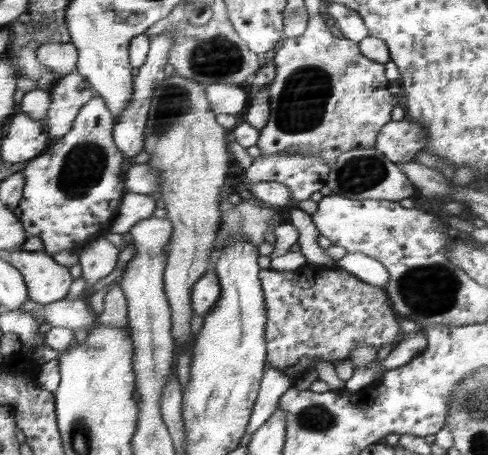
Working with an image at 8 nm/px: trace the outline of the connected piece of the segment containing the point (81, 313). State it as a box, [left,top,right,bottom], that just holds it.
[18,299,97,330]

